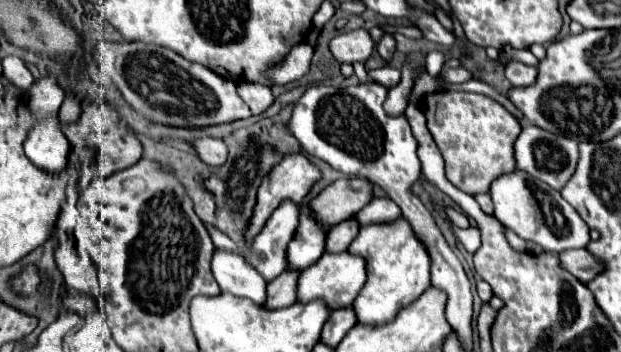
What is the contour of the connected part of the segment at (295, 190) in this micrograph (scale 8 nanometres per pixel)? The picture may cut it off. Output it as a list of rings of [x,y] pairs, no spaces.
[[[302,154],[284,156],[284,160],[280,164],[276,164],[268,176],[264,176],[264,180],[258,188],[258,200],[256,200],[256,208],[252,212],[252,220],[248,220],[248,228],[244,228],[246,244],[252,244],[252,236],[256,236],[260,232],[260,228],[264,228],[266,220],[270,218],[270,214],[278,208],[278,204],[284,198],[300,198],[302,200],[318,178],[320,178],[318,168],[314,164],[310,164],[308,158],[304,158]]]

